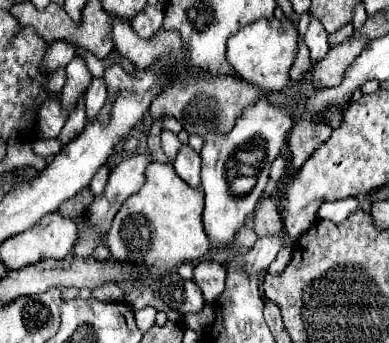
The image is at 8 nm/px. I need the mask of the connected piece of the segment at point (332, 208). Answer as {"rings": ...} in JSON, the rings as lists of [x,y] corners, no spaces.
{"rings":[[[345,198],[345,200],[335,200],[335,202],[323,202],[317,216],[319,218],[329,218],[333,222],[343,222],[351,212],[363,210],[369,212],[371,204],[369,202],[359,202],[357,198]]]}

